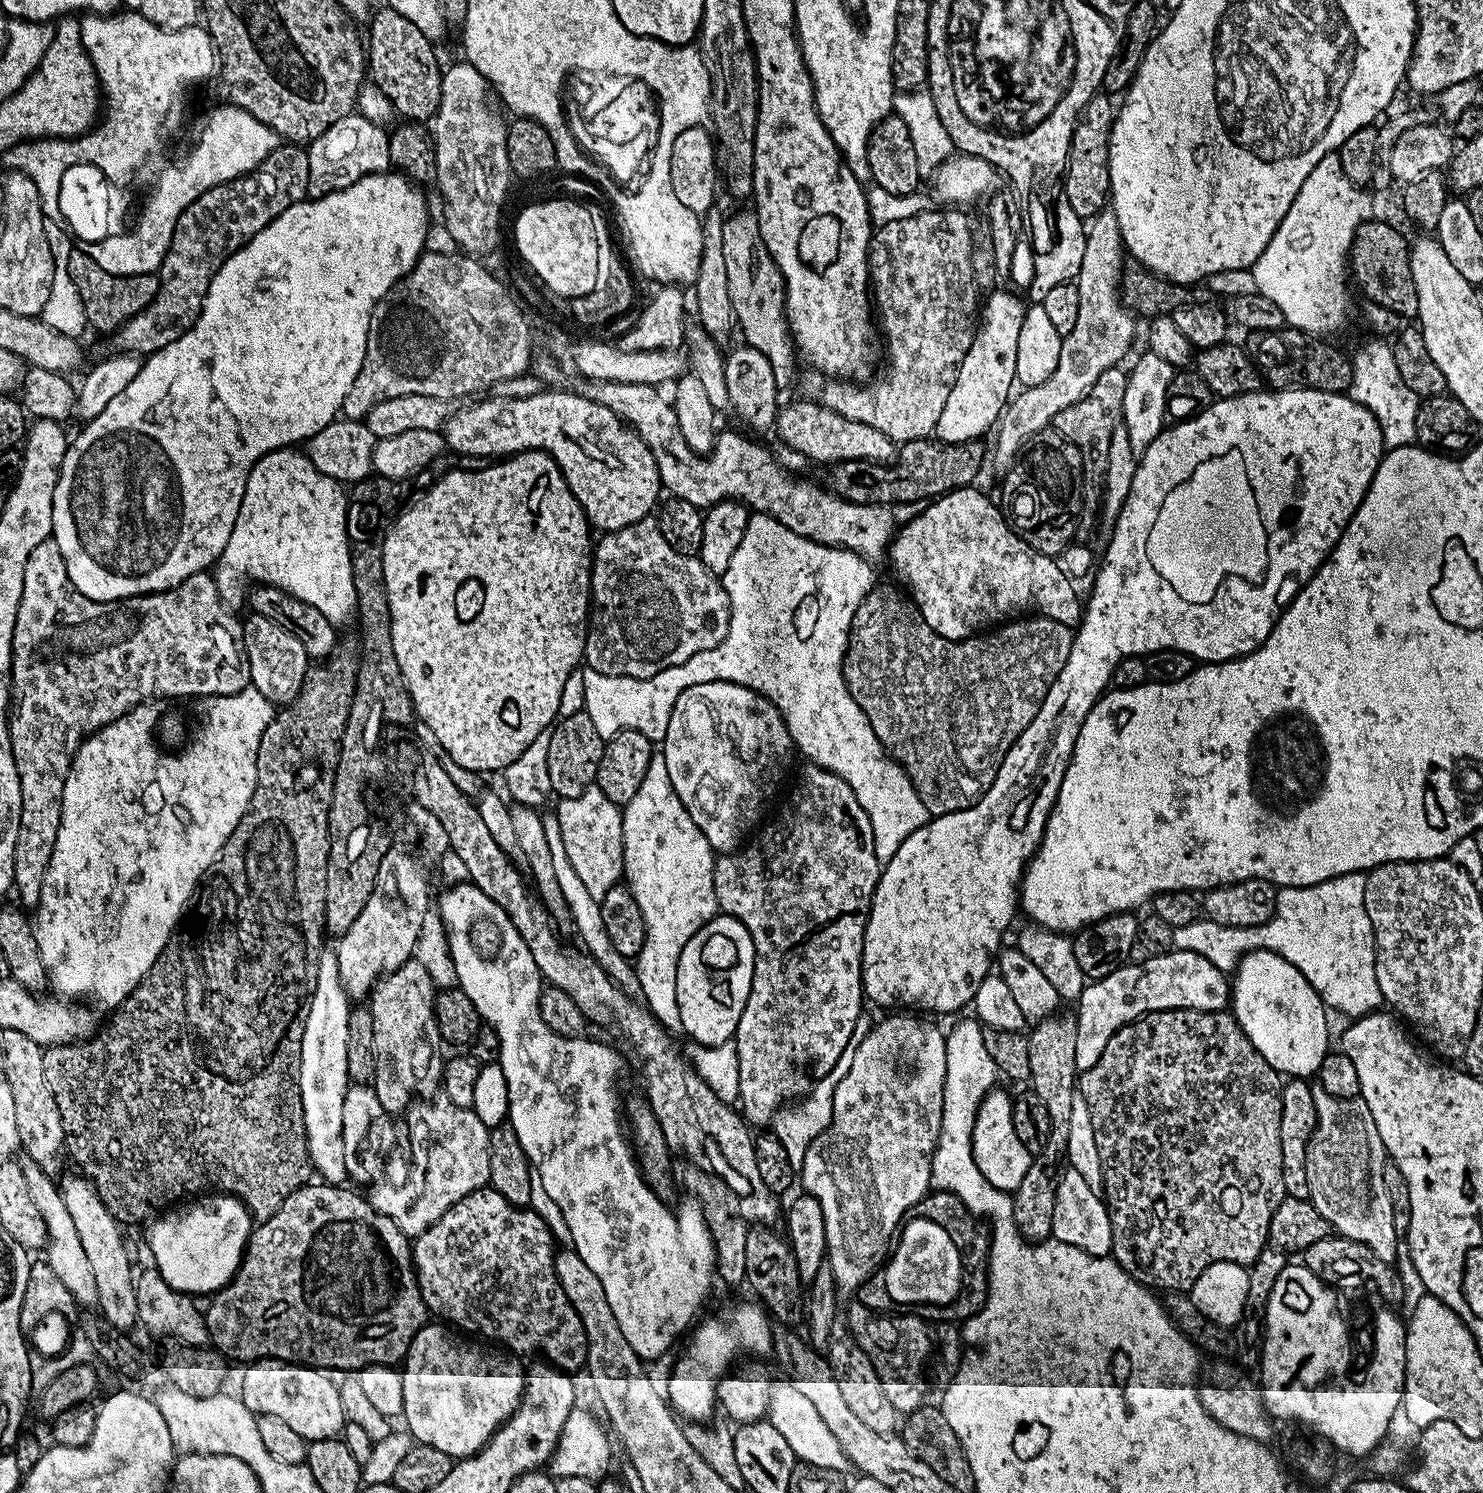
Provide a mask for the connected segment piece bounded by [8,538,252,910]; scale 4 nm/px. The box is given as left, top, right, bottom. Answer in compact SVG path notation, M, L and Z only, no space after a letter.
M51 538L34 546L34 554L24 567L24 581L22 582L22 602L18 606L18 618L14 626L14 642L12 643L12 691L14 703L10 708L8 733L12 743L14 762L18 770L18 778L22 786L22 814L18 826L18 842L14 846L14 892L20 895L19 903L25 909L35 909L40 903L40 895L46 878L46 870L50 866L50 858L54 854L54 842L58 838L58 826L62 822L62 794L66 786L68 772L72 768L72 760L81 744L97 732L99 728L112 724L122 718L131 708L152 701L160 702L163 696L233 696L252 683L248 655L244 652L244 637L238 624L232 621L229 605L221 600L216 589L215 579L208 572L199 572L186 578L178 586L167 588L165 592L147 592L144 596L125 596L123 598L100 599L82 594L74 582L68 577L68 564L62 558L62 550L58 550L58 542Z

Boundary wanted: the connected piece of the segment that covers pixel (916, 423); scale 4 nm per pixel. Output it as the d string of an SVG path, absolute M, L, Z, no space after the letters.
M944 210L948 212L919 212L917 216L902 218L898 222L881 224L875 229L872 243L868 246L868 274L870 277L870 288L874 293L874 308L878 313L878 328L882 333L882 344L888 347L888 373L872 382L841 382L836 378L812 378L804 384L804 388L813 401L819 402L825 408L834 410L854 422L866 422L866 426L874 426L874 430L882 430L882 434L889 436L891 440L903 442L905 440L923 440L931 437L938 426L938 417L942 415L942 409L946 406L946 398L950 398L950 390L954 390L954 382L958 378L958 370L962 366L962 358L970 350L970 346L976 337L978 327L978 304L976 308L976 296L978 289L976 279L972 273L972 233L973 225L968 225L968 220L960 210Z

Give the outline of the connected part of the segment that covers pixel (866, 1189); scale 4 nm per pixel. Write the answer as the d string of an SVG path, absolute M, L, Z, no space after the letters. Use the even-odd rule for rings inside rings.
M888 1014L885 1020L880 1020L877 1022L876 1025L871 1025L868 1028L868 1033L866 1034L866 1038L863 1039L861 1045L858 1046L857 1050L855 1051L854 1055L854 1062L851 1063L850 1070L847 1071L845 1075L843 1075L842 1080L838 1082L837 1089L834 1090L833 1096L833 1118L832 1121L810 1144L808 1145L808 1149L805 1152L805 1160L802 1162L800 1168L798 1169L798 1180L799 1183L802 1185L804 1183L803 1191L807 1193L807 1195L813 1196L814 1199L818 1202L818 1206L822 1206L822 1218L826 1222L826 1242L828 1243L828 1250L826 1253L826 1264L827 1267L831 1268L832 1270L832 1278L836 1286L836 1291L839 1293L841 1297L848 1296L850 1297L853 1294L856 1294L861 1285L868 1283L872 1276L877 1275L878 1269L885 1263L886 1257L889 1255L890 1252L890 1245L893 1243L894 1237L897 1235L898 1229L902 1223L902 1221L919 1205L920 1201L924 1199L925 1196L928 1195L930 1191L930 1185L932 1182L932 1155L934 1154L934 1150L936 1149L936 1143L940 1141L940 1131L942 1130L942 1110L944 1109L944 1083L946 1082L946 1036L945 1033L942 1031L939 1032L938 1029L935 1028L934 1025L931 1024L931 1019L928 1018L921 1018L919 1015L916 1014L908 1014L912 1016L892 1016L896 1014ZM896 1060L924 1060L921 1062L920 1065L917 1066L916 1072L912 1072L907 1076L904 1072L899 1072L896 1069Z

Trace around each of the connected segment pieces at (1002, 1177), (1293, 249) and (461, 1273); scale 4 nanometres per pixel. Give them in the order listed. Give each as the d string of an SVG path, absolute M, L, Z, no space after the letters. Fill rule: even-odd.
M1000 1091L989 1092L976 1112L972 1153L978 1170L982 1170L982 1178L986 1178L990 1186L1012 1194L1022 1182L1022 1178L1026 1178L1026 1170L1030 1170L1034 1154L1026 1150L1026 1146L1022 1146L1018 1133L1014 1131L1013 1097Z
M1339 155L1322 158L1322 162L1318 162L1318 166L1310 170L1306 182L1302 182L1302 190L1298 190L1294 202L1290 202L1290 210L1286 210L1286 218L1282 218L1278 230L1274 232L1274 238L1270 238L1266 250L1262 250L1262 254L1252 264L1256 290L1278 305L1287 327L1328 338L1331 337L1331 332L1338 331L1347 322L1348 307L1352 304L1352 296L1348 293L1352 239L1358 226L1374 216L1373 193L1366 191L1368 190L1344 176Z
M490 1186L466 1194L441 1220L415 1237L412 1262L416 1281L433 1317L449 1325L457 1324L468 1332L481 1332L492 1340L501 1340L505 1349L516 1354L540 1351L551 1367L576 1374L588 1362L586 1330L556 1276L552 1232L538 1213L528 1211L532 1210L511 1204Z

